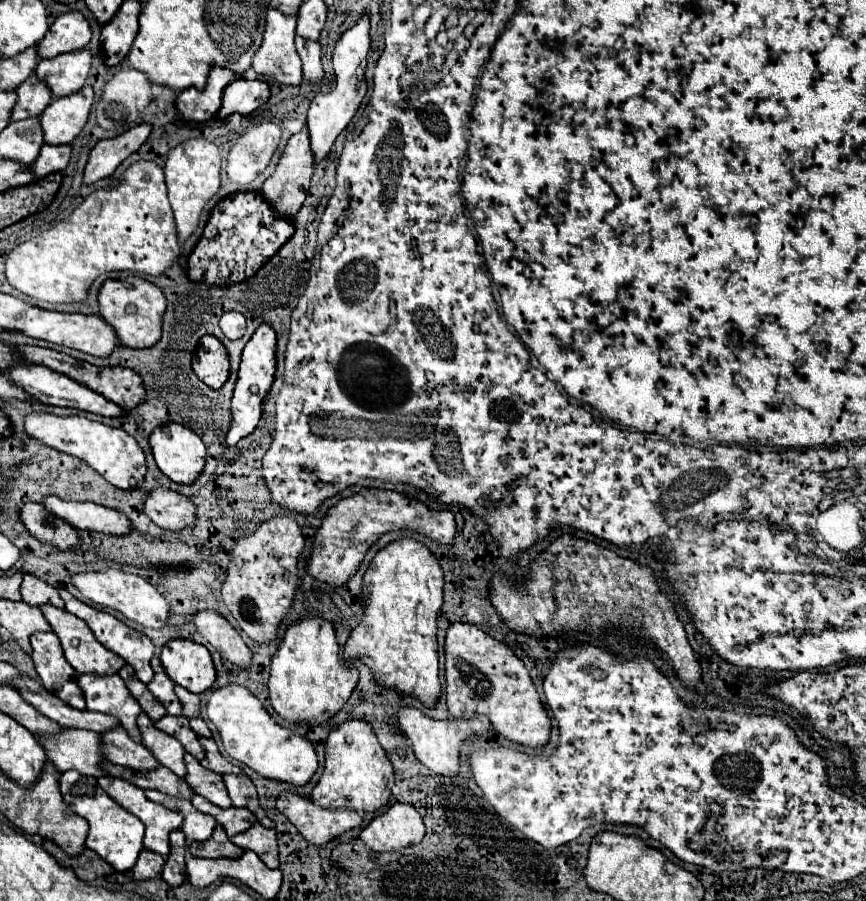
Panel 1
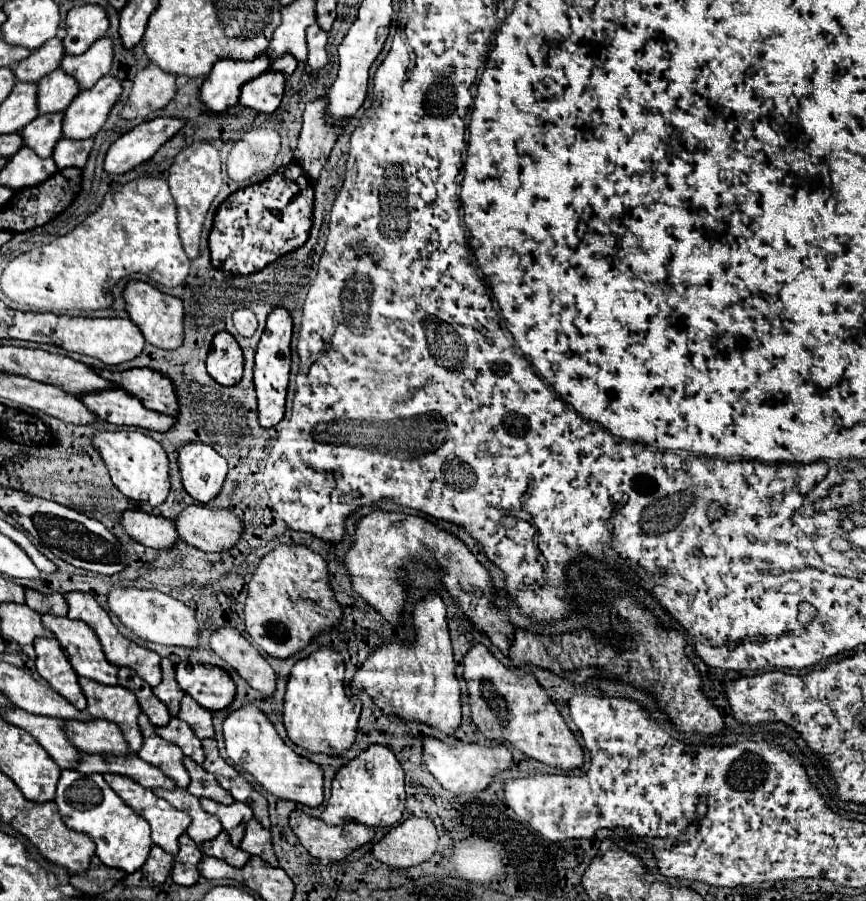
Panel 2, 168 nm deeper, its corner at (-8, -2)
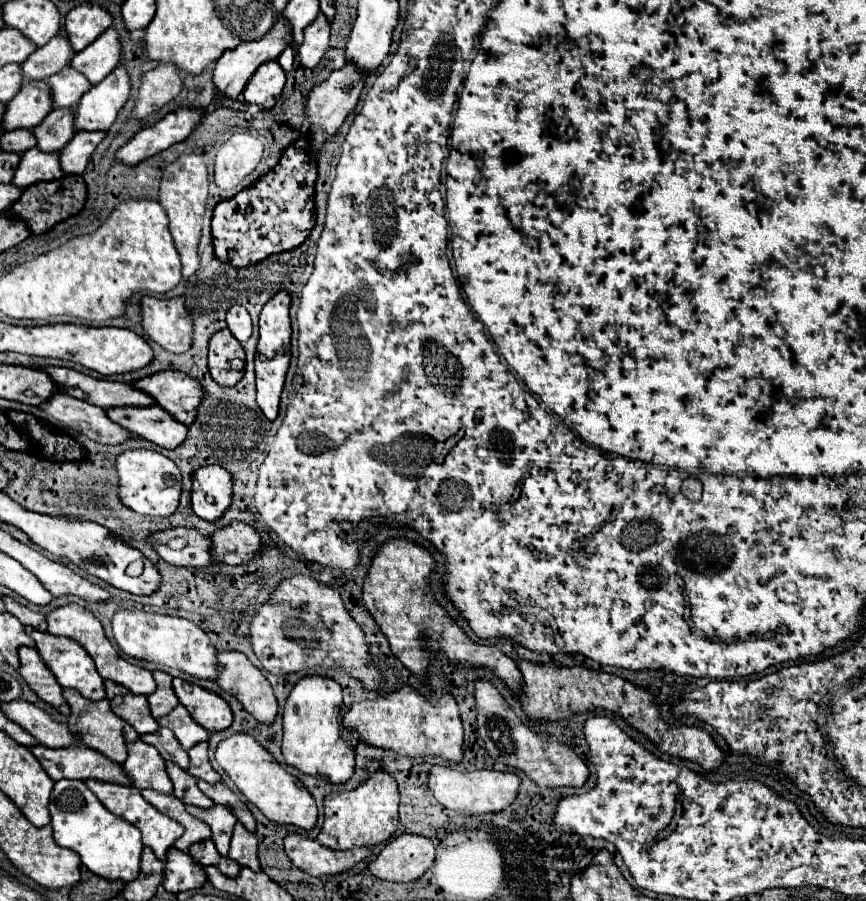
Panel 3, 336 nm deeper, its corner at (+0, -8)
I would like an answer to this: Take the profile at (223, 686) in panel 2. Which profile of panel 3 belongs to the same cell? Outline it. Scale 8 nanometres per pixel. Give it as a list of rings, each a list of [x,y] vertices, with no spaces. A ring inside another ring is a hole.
[[[174,679],[174,693],[188,713],[208,731],[226,729],[232,723],[230,705],[216,693],[182,679]]]

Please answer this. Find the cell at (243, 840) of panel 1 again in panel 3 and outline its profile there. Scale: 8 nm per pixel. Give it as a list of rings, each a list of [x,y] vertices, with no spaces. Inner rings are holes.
[[[242,823],[234,827],[232,841],[230,841],[230,859],[240,863],[242,867],[250,867],[252,871],[260,871],[260,861],[258,861],[258,839],[254,833],[246,831]]]

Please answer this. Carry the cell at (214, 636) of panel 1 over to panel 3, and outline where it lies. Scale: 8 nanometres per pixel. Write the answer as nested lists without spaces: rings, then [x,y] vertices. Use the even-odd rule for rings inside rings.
[[[218,651],[218,685],[236,695],[260,723],[272,723],[278,711],[272,685],[240,651]]]

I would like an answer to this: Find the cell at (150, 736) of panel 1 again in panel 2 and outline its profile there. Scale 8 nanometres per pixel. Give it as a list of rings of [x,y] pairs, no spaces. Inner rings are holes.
[[[144,713],[138,717],[138,727],[144,737],[144,745],[138,751],[138,757],[150,765],[162,769],[162,773],[166,777],[170,777],[176,783],[176,787],[186,789],[190,783],[190,777],[182,765],[184,753],[176,745],[158,737],[154,731],[154,725],[150,723],[150,719]]]

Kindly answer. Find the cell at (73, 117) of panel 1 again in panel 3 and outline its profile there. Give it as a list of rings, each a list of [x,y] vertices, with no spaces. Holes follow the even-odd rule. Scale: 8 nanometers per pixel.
[[[116,67],[104,81],[92,85],[74,107],[76,131],[106,131],[130,95],[126,69]]]

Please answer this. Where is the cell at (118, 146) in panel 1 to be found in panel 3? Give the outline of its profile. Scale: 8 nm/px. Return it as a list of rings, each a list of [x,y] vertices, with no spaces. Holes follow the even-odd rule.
[[[178,109],[168,113],[156,125],[138,131],[126,145],[122,145],[114,155],[116,163],[136,165],[168,149],[170,145],[184,141],[192,133],[192,129],[198,125],[200,117],[202,117],[202,111],[198,109]]]

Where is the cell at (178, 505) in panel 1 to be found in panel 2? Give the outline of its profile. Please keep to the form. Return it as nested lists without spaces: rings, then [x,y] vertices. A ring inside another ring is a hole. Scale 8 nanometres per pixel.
[[[190,505],[176,519],[176,529],[188,545],[200,551],[224,553],[238,543],[244,523],[228,509],[214,511],[204,505]]]

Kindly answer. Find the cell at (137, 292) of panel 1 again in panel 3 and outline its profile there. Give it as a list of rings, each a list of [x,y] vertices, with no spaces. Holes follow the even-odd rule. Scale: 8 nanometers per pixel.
[[[156,299],[140,301],[144,333],[170,353],[186,353],[192,343],[192,323],[184,307],[184,299]]]

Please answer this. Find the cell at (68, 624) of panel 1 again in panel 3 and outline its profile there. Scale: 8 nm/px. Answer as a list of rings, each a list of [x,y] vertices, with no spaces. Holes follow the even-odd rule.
[[[26,627],[26,633],[36,641],[36,649],[40,653],[40,657],[44,659],[44,663],[50,667],[50,671],[56,675],[58,683],[62,687],[72,687],[76,691],[80,691],[84,697],[92,699],[92,701],[100,701],[106,697],[104,691],[104,679],[98,675],[94,661],[90,659],[90,655],[82,649],[82,645],[78,645],[74,639],[66,639],[66,637],[58,637],[52,633],[42,633],[36,631],[34,627]]]

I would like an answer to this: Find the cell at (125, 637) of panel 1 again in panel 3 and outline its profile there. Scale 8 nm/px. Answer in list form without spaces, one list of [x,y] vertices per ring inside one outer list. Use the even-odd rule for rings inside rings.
[[[70,603],[70,605],[64,605],[64,607],[56,607],[54,611],[50,611],[50,613],[46,615],[46,619],[48,619],[48,633],[70,637],[70,639],[78,641],[78,643],[90,653],[90,657],[94,659],[96,669],[98,669],[98,673],[102,675],[102,679],[112,679],[112,681],[128,687],[132,693],[138,693],[138,695],[150,695],[150,693],[154,693],[156,681],[154,681],[154,677],[152,677],[152,671],[148,671],[148,669],[144,669],[144,667],[138,667],[138,665],[130,663],[128,659],[124,659],[124,657],[112,647],[112,643],[110,643],[108,637],[104,635],[102,623],[94,617],[92,611],[88,611],[86,607],[82,607],[82,605],[78,605],[78,603]]]

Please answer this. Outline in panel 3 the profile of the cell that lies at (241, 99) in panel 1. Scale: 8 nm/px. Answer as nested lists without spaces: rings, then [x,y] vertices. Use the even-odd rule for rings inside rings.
[[[276,61],[264,63],[244,89],[244,101],[250,105],[260,105],[264,111],[272,109],[282,93],[286,75]]]

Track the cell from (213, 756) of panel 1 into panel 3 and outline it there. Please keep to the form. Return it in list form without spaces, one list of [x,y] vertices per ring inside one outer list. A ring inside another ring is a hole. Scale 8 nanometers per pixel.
[[[198,743],[194,749],[188,751],[190,755],[190,767],[188,767],[188,773],[194,775],[196,779],[202,779],[202,781],[208,781],[208,783],[218,783],[220,781],[220,775],[212,769],[210,761],[208,761],[208,743]]]

